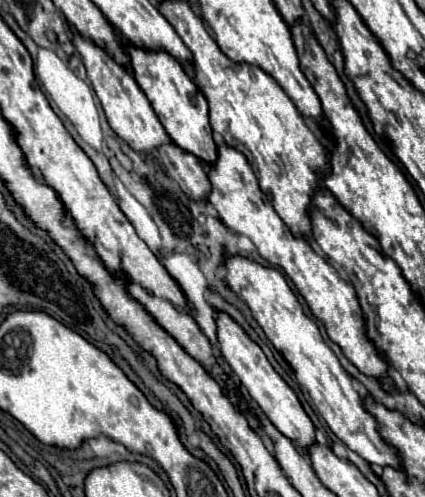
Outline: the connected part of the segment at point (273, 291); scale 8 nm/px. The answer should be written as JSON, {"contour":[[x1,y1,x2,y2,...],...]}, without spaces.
{"contour":[[240,255,224,257,222,267,226,269,226,285,238,295,238,299,242,299,248,305,252,317,262,327,270,343,290,363,298,383,310,393,316,409,320,411,332,433,338,439,342,439,348,445,348,449,356,451,368,463,376,463,382,467,402,467,400,455,392,447,388,447,380,437,374,417,362,407,362,399,352,387,350,375,344,371,334,351,324,343,316,323,304,315,302,305,288,287,284,275,274,267,264,267]]}

